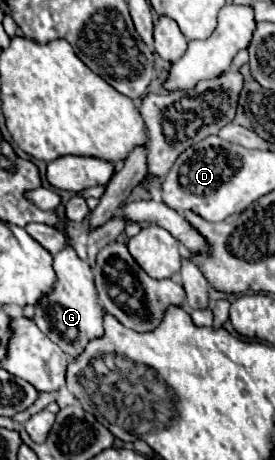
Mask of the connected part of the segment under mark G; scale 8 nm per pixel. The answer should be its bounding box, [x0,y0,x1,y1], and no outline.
[34,246,106,358]

